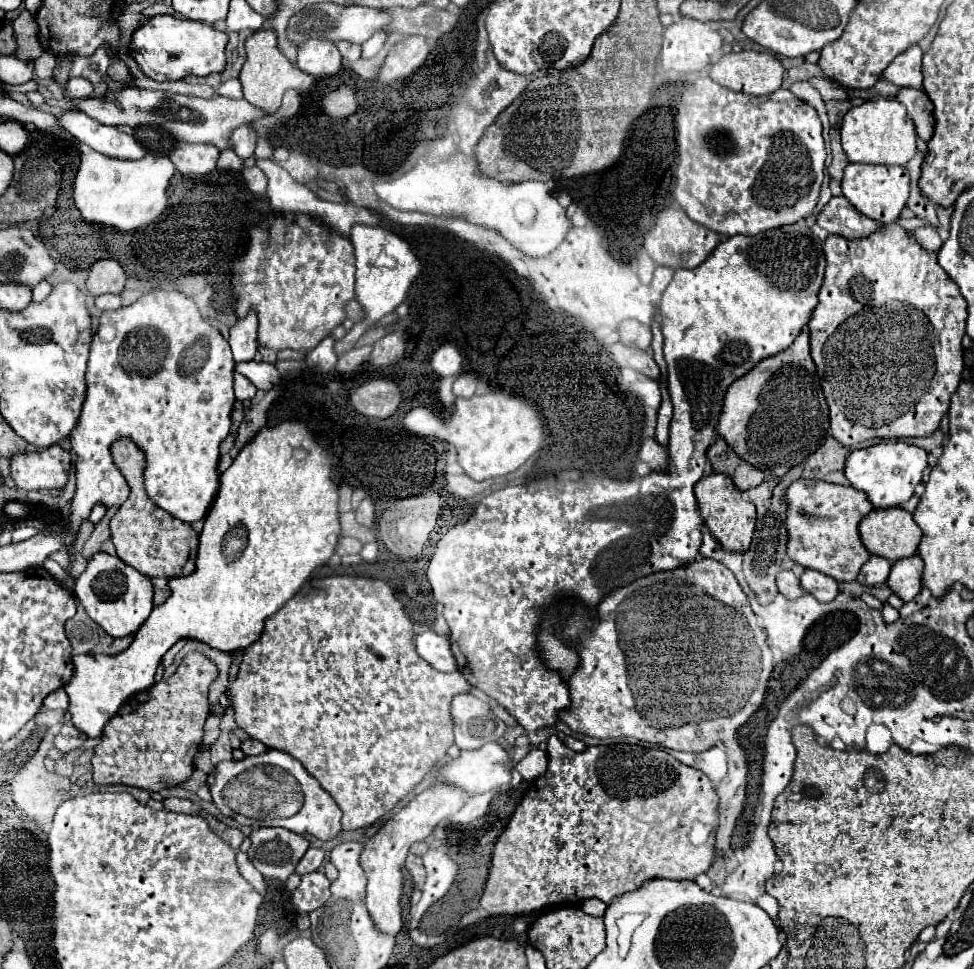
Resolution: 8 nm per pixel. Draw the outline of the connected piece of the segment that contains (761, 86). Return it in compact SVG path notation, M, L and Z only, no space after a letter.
M766 51L728 53L710 67L710 77L716 83L748 95L774 93L776 89L780 89L784 73L784 65Z

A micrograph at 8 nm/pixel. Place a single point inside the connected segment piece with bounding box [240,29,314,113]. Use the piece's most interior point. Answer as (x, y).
(267, 73)

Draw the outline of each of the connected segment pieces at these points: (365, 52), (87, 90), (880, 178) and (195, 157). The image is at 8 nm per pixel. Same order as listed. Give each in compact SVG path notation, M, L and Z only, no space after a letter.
M380 33L380 35L374 35L374 39L368 39L364 45L362 45L362 57L374 57L374 53L378 53L378 49L382 49L382 45L386 43L386 33Z
M72 77L68 81L68 91L74 97L88 97L94 91L94 85L88 79L84 79L84 77Z
M848 163L842 179L844 197L860 211L862 215L878 223L894 223L904 209L910 195L910 175L906 167L892 165L866 165L866 163Z
M178 143L170 151L170 159L182 175L206 175L216 169L220 149L212 145Z

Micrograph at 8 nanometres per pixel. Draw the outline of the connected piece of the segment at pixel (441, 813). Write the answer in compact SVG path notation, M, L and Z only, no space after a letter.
M436 783L428 789L424 789L422 793L418 793L402 811L398 811L394 817L390 817L376 831L376 835L372 835L364 841L360 865L368 877L366 905L368 905L368 911L380 931L396 935L402 929L402 911L400 911L400 897L402 897L402 887L404 887L402 867L404 867L404 861L408 855L408 847L414 841L424 841L442 819L460 811L460 807L464 805L466 799L468 799L468 795L464 791Z

